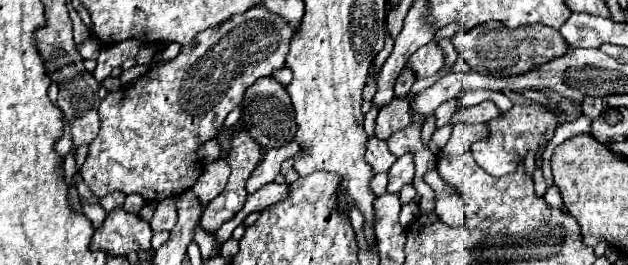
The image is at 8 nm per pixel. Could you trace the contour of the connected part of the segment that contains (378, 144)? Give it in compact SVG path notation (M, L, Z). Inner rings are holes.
M368 138L368 142L366 142L366 162L378 174L378 172L388 172L390 166L396 162L396 156L388 150L384 140Z

